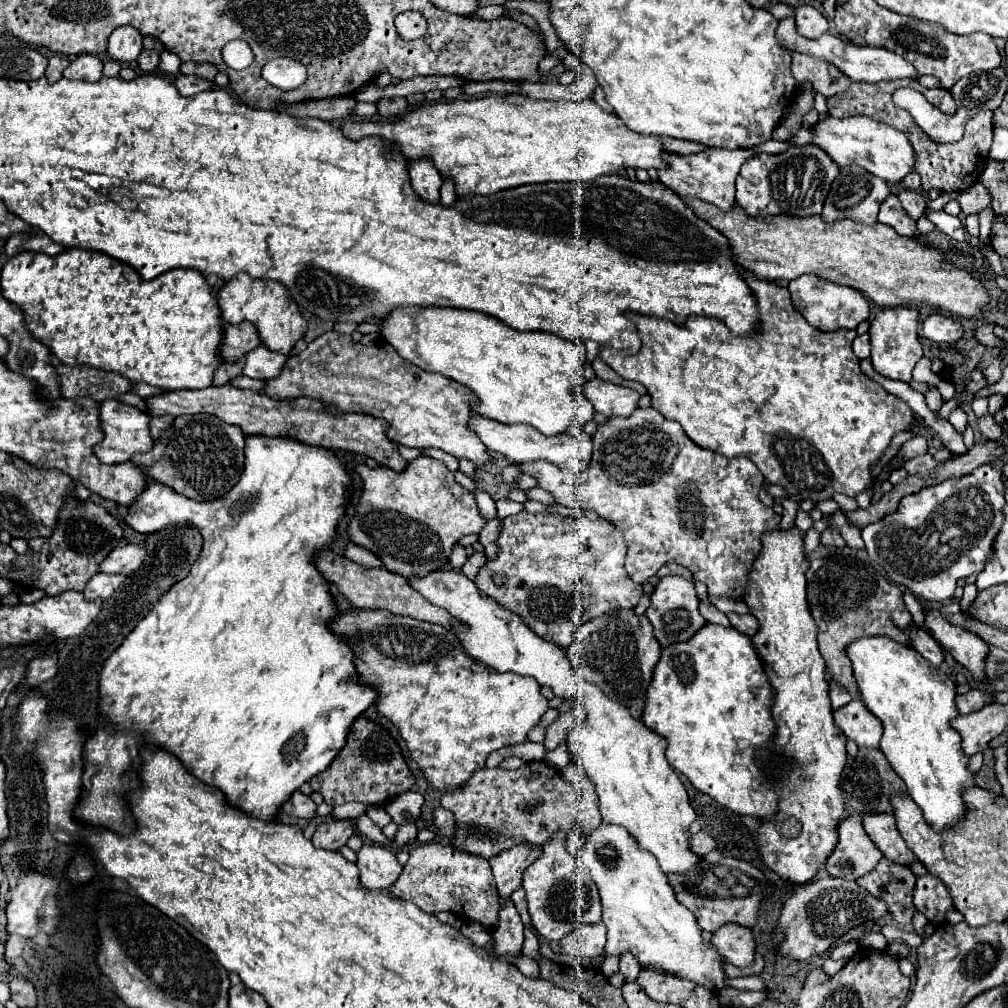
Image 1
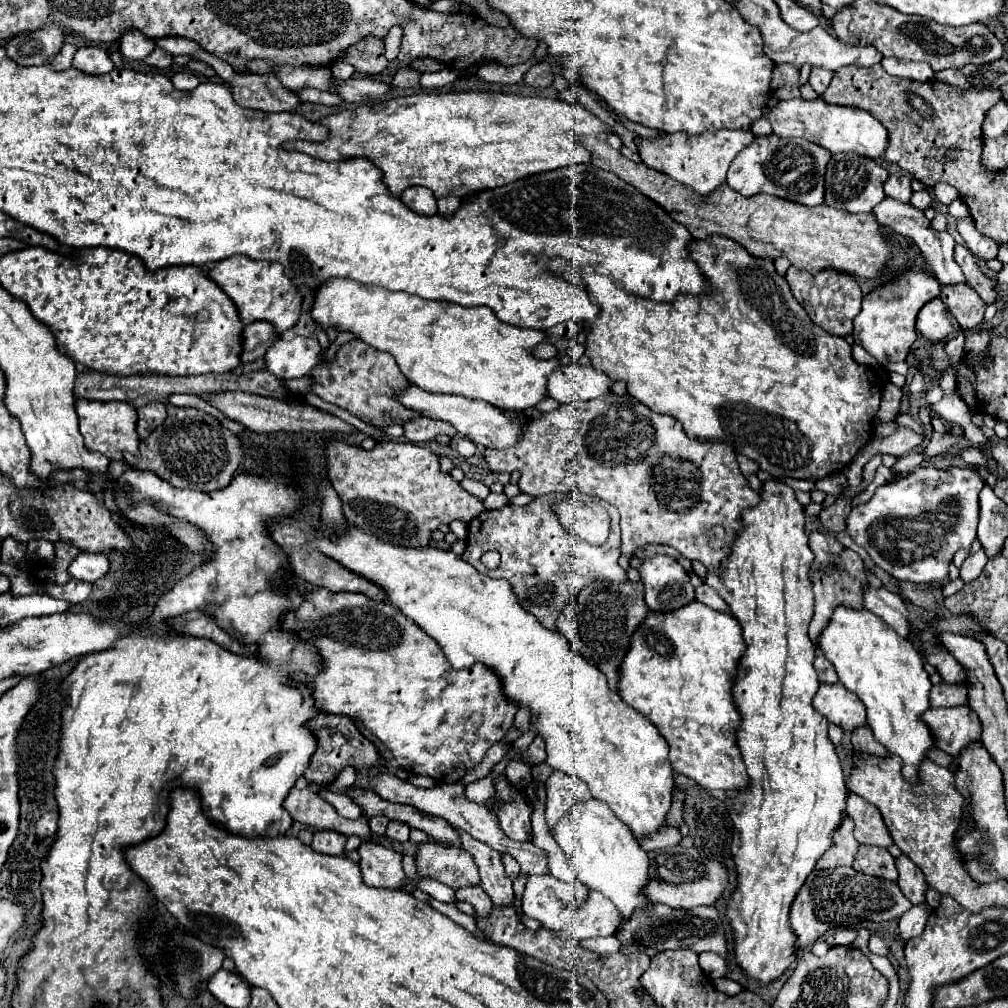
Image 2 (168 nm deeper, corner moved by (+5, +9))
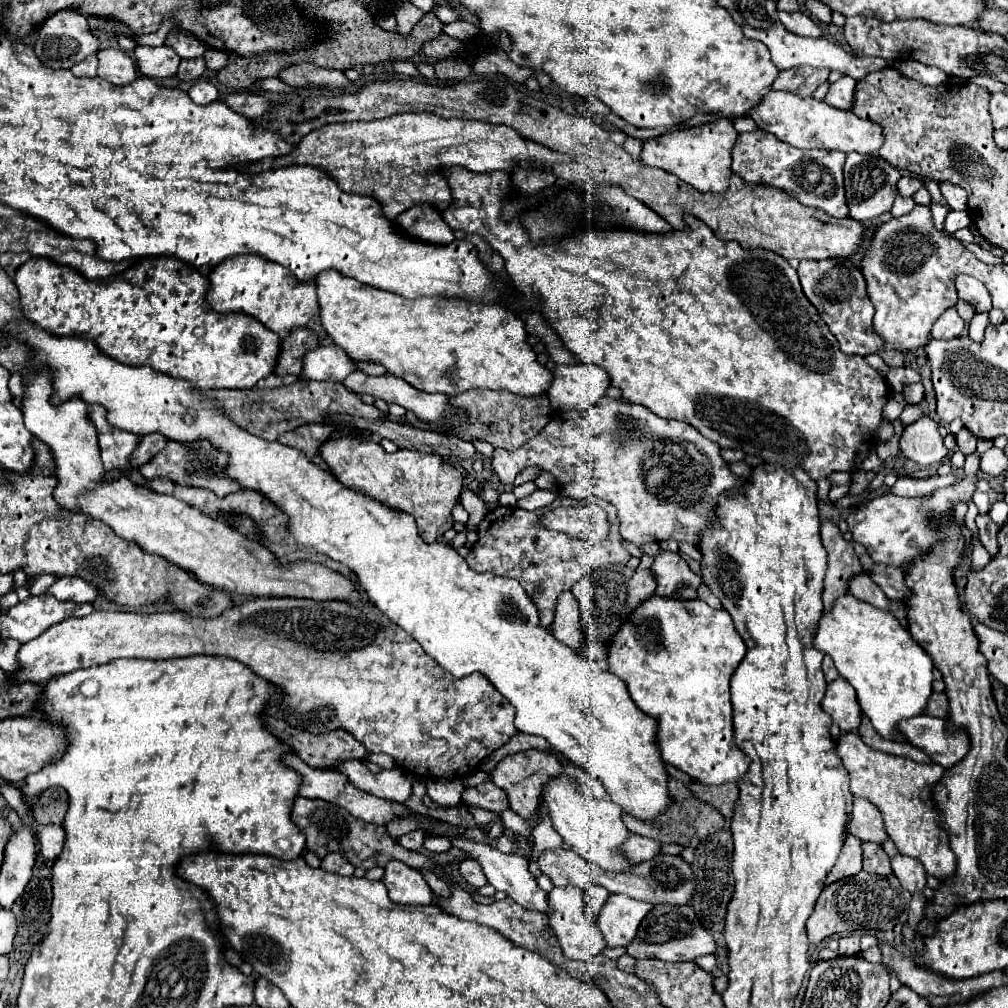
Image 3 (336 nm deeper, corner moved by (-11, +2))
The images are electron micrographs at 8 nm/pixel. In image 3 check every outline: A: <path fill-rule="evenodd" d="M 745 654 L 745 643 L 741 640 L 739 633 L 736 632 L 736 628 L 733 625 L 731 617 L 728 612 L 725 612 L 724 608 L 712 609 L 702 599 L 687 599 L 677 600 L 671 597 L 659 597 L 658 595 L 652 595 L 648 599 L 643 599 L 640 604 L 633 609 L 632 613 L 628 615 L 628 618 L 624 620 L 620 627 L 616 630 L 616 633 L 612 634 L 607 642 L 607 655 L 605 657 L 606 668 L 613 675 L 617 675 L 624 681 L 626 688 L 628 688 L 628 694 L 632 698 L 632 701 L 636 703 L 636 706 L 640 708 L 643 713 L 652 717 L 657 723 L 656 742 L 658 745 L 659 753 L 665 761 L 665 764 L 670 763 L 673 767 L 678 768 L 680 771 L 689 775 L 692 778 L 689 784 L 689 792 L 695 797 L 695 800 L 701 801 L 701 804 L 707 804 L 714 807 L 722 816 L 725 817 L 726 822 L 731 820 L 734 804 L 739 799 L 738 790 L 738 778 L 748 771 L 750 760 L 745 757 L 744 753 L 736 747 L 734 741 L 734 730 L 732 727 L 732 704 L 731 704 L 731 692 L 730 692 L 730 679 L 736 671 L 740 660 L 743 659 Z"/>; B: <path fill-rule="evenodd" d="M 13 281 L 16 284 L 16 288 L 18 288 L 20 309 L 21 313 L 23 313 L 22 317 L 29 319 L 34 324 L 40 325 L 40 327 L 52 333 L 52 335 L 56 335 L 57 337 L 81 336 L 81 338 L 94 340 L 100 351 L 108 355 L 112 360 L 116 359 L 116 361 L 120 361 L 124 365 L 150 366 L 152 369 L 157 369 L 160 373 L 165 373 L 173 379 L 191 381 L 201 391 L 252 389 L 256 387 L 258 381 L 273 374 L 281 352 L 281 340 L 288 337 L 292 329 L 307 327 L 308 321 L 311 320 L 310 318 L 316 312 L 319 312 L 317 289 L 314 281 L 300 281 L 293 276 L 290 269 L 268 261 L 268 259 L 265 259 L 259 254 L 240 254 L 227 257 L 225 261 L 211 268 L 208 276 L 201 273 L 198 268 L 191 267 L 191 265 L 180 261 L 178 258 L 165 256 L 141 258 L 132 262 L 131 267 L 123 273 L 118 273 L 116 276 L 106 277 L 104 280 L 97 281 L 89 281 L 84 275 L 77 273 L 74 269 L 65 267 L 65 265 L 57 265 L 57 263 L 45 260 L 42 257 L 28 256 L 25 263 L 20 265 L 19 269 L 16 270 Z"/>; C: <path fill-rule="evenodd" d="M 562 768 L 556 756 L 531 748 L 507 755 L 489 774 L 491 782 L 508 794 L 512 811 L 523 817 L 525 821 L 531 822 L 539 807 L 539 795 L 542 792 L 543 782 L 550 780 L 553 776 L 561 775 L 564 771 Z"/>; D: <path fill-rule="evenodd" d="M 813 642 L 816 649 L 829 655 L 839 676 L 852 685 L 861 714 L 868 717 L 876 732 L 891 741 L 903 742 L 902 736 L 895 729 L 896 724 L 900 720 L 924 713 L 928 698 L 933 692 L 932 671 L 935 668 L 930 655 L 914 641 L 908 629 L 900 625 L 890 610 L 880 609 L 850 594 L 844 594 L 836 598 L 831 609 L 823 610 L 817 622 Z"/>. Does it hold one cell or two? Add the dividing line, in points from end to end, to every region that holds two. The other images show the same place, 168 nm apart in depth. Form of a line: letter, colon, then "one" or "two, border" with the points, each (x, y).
A: two, border (692, 780), (699, 780), (706, 784), (722, 784), (728, 781), (736, 783)
B: two, border (207, 276), (208, 287), (204, 300), (214, 310), (222, 313), (248, 314), (281, 339)
C: one
D: one

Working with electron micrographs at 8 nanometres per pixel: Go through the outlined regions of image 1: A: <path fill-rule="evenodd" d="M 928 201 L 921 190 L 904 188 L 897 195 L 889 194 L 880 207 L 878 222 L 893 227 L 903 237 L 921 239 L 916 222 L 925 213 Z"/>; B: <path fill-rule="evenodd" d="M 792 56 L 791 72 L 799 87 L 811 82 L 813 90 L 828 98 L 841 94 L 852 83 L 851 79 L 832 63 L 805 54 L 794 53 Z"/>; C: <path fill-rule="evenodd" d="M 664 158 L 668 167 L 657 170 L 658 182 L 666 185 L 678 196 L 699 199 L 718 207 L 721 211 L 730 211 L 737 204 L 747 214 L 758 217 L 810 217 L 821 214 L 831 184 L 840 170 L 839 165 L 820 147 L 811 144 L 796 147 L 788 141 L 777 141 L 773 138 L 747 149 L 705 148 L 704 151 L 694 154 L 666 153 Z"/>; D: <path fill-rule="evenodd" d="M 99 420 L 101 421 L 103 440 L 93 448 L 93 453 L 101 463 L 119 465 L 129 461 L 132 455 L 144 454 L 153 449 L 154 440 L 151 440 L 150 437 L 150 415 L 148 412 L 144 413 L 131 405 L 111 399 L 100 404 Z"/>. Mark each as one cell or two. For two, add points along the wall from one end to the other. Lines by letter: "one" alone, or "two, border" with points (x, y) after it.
A: two, border (896, 195), (905, 213), (916, 221)
B: one
C: two, border (793, 146), (789, 146), (778, 153), (752, 155), (740, 167), (736, 177), (736, 203)
D: one

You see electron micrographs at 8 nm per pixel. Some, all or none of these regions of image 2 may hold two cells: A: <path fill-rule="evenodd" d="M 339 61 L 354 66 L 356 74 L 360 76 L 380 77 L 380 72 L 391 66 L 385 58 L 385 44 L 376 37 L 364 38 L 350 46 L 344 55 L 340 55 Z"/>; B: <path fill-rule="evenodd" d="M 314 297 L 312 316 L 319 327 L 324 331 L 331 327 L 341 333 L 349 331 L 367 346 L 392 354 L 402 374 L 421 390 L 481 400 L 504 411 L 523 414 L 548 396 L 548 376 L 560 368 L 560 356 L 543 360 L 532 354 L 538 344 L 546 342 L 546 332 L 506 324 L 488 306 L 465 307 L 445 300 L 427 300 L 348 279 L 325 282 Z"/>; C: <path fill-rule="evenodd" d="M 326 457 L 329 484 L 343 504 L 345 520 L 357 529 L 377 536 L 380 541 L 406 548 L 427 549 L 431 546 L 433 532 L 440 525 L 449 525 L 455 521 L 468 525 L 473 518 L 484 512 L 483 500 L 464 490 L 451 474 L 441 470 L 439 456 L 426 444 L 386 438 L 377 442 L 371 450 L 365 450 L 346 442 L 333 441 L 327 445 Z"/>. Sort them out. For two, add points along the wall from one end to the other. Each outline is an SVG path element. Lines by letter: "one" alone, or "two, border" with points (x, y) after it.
A: one
B: one
C: one

